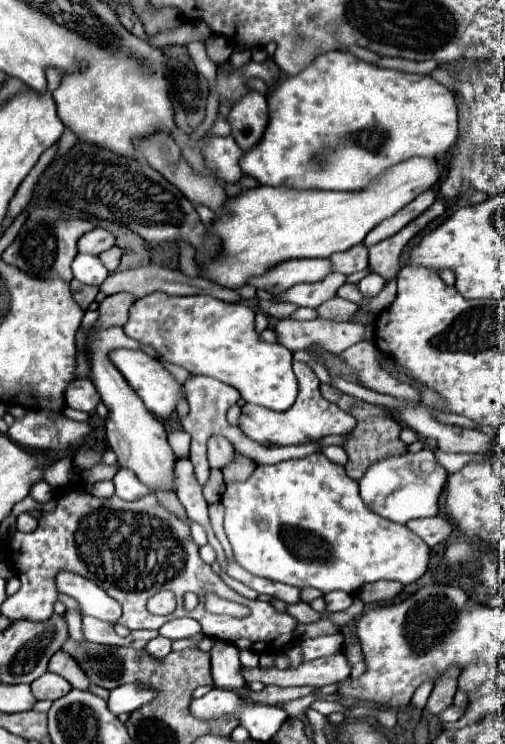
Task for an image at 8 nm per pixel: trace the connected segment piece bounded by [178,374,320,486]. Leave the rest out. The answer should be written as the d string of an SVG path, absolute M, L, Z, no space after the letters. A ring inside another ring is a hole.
M192 374L186 382L184 382L184 390L186 390L186 396L188 396L188 404L190 404L190 412L184 416L184 418L178 418L180 426L192 436L192 446L190 446L190 460L194 464L194 472L196 472L196 478L198 482L204 486L206 480L208 480L208 460L206 460L206 442L210 438L210 434L222 434L226 436L230 442L236 442L236 450L242 452L244 456L252 458L256 464L274 464L274 462L280 462L280 460L286 460L286 458L300 458L300 456L308 456L312 452L316 452L320 446L318 442L314 444L300 444L300 446L286 446L286 448L270 448L270 446L262 446L254 440L250 440L240 428L228 424L226 420L226 412L232 404L236 404L240 400L240 392L230 386L230 384L224 384L216 378L210 378L210 376L202 376L202 374Z

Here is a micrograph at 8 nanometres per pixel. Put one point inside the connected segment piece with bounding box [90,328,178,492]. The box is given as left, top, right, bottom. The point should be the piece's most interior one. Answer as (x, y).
(137, 437)

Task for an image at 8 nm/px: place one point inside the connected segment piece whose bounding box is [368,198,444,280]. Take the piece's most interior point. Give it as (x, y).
(384, 257)

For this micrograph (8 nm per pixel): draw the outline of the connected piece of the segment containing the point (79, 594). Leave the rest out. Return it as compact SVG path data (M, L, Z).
M62 572L58 574L58 590L76 598L80 602L82 614L86 616L94 616L98 620L116 624L116 620L120 618L120 604L110 598L100 586L96 586L94 582L72 574L72 572Z

